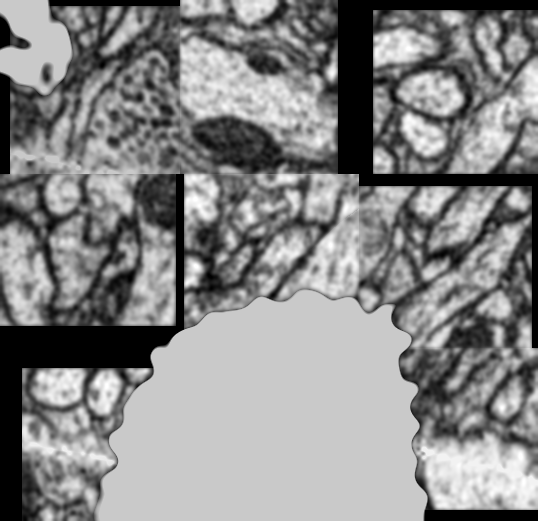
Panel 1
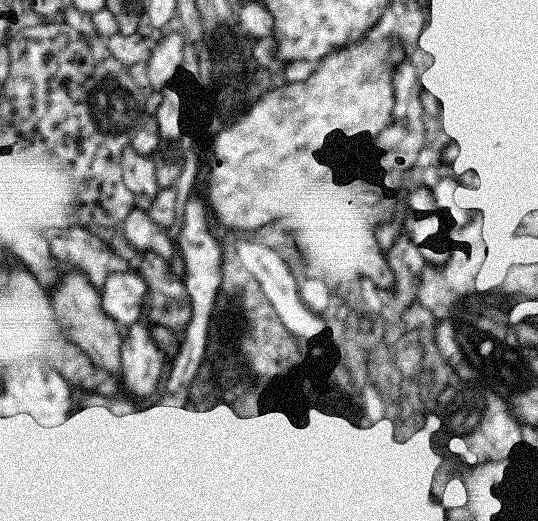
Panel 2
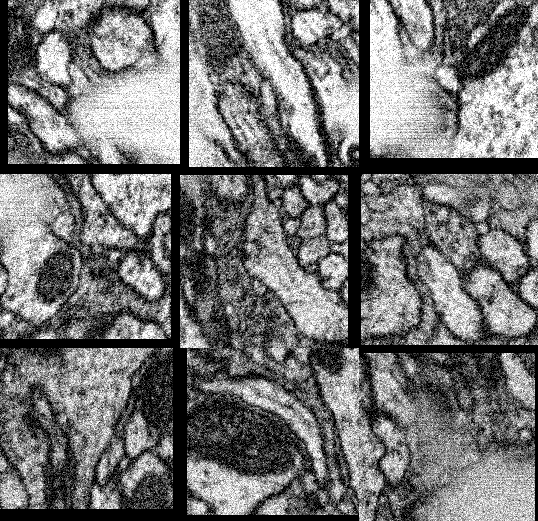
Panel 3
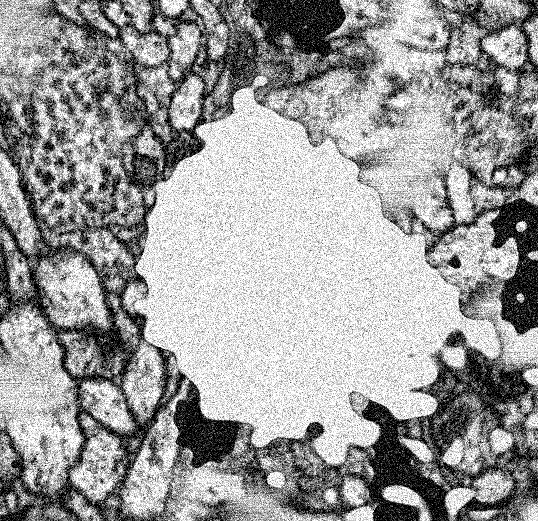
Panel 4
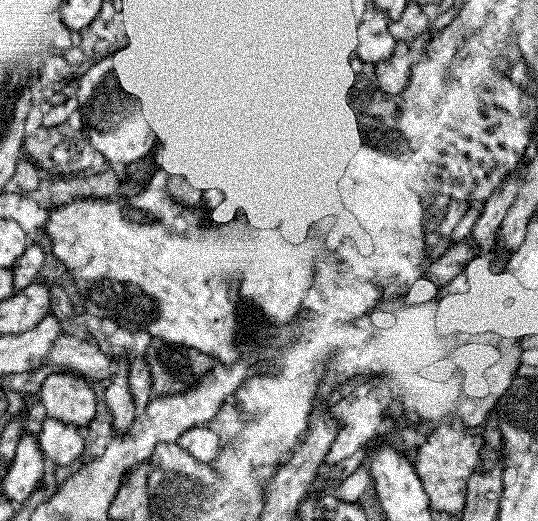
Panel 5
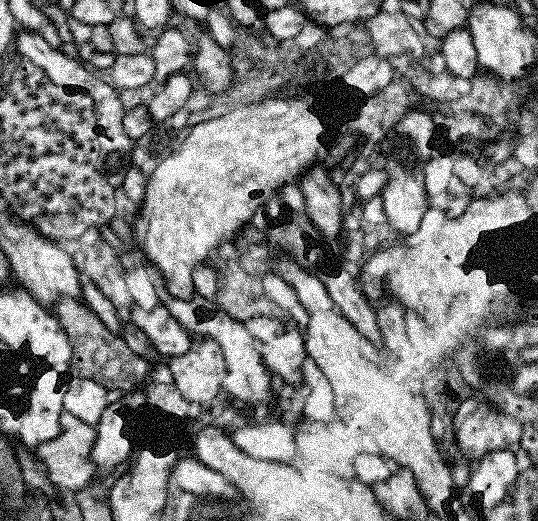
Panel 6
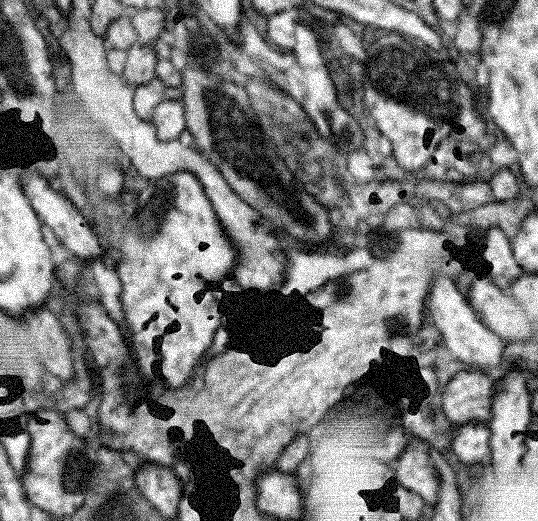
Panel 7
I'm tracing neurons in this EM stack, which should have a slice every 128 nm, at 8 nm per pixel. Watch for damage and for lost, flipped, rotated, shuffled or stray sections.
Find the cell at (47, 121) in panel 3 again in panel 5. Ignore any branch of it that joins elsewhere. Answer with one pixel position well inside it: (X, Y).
(131, 504)

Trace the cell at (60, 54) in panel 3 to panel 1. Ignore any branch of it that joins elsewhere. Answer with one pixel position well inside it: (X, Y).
(403, 46)

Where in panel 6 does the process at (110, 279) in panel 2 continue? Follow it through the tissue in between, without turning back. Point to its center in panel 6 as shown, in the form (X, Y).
(164, 330)

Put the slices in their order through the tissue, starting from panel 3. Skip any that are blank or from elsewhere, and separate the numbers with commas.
3, 7, 5, 1, 6, 4, 2

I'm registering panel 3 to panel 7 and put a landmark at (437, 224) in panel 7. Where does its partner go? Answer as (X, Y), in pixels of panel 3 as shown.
(442, 230)

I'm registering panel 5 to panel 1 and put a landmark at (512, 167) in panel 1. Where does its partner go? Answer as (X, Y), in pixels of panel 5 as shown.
(146, 496)

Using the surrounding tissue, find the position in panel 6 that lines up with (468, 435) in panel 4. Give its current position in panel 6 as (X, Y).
(471, 423)

